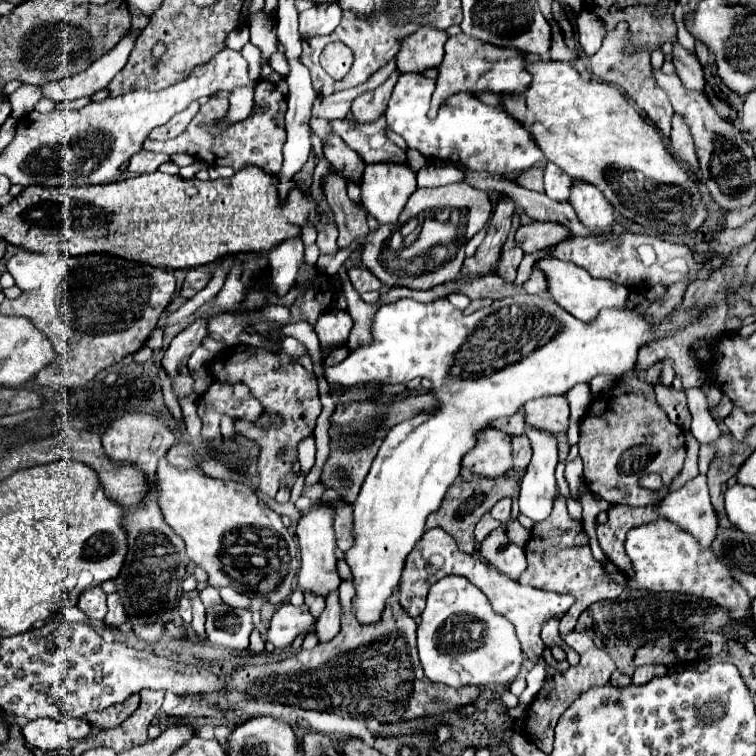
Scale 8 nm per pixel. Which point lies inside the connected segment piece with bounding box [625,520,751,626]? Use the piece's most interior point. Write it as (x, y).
(665, 557)

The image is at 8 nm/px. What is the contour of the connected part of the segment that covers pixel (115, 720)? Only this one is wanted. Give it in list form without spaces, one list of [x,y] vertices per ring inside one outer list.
[[[133,694],[129,700],[125,700],[123,704],[115,704],[109,706],[101,712],[89,712],[87,720],[93,728],[99,730],[107,730],[107,728],[117,728],[119,724],[123,724],[135,710],[139,708],[139,694]]]

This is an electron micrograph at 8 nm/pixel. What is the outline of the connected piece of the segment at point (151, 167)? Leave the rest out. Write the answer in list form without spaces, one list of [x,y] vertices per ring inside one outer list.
[[[141,150],[137,154],[133,154],[129,158],[129,166],[127,170],[133,172],[133,174],[145,174],[145,172],[155,172],[159,164],[171,160],[169,156],[165,154],[155,154],[155,152],[147,152],[147,150]]]

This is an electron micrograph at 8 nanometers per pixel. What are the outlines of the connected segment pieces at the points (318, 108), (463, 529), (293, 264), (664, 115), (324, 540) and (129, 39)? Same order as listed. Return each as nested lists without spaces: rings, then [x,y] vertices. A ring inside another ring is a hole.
[[[395,58],[391,60],[391,64],[385,64],[385,68],[381,68],[369,84],[361,84],[357,88],[351,88],[351,90],[341,90],[341,92],[333,92],[331,96],[317,96],[313,100],[313,116],[317,118],[343,118],[349,110],[351,110],[351,102],[353,102],[353,96],[359,96],[361,92],[367,92],[367,90],[375,90],[381,82],[383,82],[383,76],[393,72],[397,66],[395,66]]]
[[[507,474],[501,478],[485,478],[485,476],[475,476],[473,480],[459,480],[453,484],[453,488],[449,488],[449,492],[445,494],[445,500],[441,502],[441,508],[437,512],[433,512],[427,520],[425,528],[443,528],[447,534],[451,534],[457,540],[457,546],[465,552],[465,554],[473,554],[477,550],[477,542],[473,540],[473,530],[475,524],[479,522],[479,518],[483,514],[487,514],[493,504],[501,498],[511,498],[515,500],[519,496],[519,476],[517,474]]]
[[[299,238],[285,240],[269,252],[269,268],[277,296],[285,296],[297,278],[303,262],[303,242]]]
[[[619,22],[613,32],[609,32],[603,40],[603,46],[597,50],[597,54],[591,58],[591,72],[601,78],[607,84],[613,84],[627,92],[627,96],[641,106],[641,110],[647,114],[647,118],[659,128],[659,132],[669,138],[671,134],[671,118],[673,118],[673,108],[669,104],[669,96],[665,96],[663,88],[657,88],[657,82],[653,80],[653,68],[649,62],[649,54],[633,54],[625,56],[623,46],[625,46],[625,36],[627,36],[627,22]]]
[[[319,504],[313,512],[301,516],[297,524],[297,538],[301,550],[301,568],[297,574],[297,584],[303,592],[317,592],[317,596],[329,596],[341,584],[337,574],[337,558],[335,558],[335,536],[333,536],[333,510],[327,504]]]
[[[129,28],[123,34],[123,38],[113,46],[113,50],[109,50],[99,60],[95,60],[85,72],[79,72],[77,76],[69,76],[65,80],[47,82],[43,86],[43,96],[55,102],[67,102],[67,100],[77,100],[81,96],[89,96],[105,88],[113,80],[113,76],[127,64],[129,52],[133,50],[139,32],[141,30],[137,28]]]

